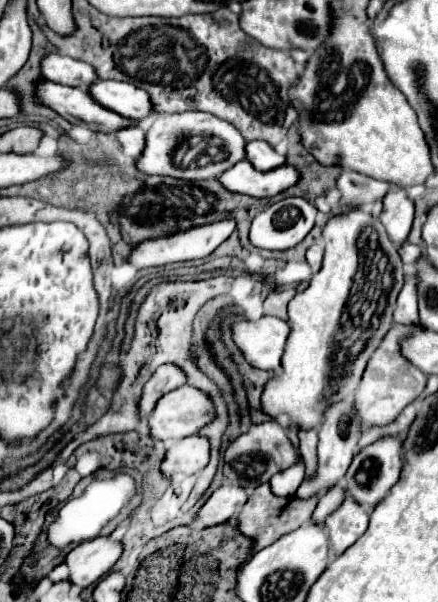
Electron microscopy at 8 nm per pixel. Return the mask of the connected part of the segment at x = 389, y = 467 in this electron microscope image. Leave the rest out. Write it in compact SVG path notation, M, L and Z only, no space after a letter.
M382 436L374 444L362 448L352 458L352 464L348 466L348 472L344 476L346 492L358 504L374 508L388 494L388 490L394 486L394 482L398 482L398 474L400 474L400 466L402 466L400 452L402 452L402 440L398 436Z

